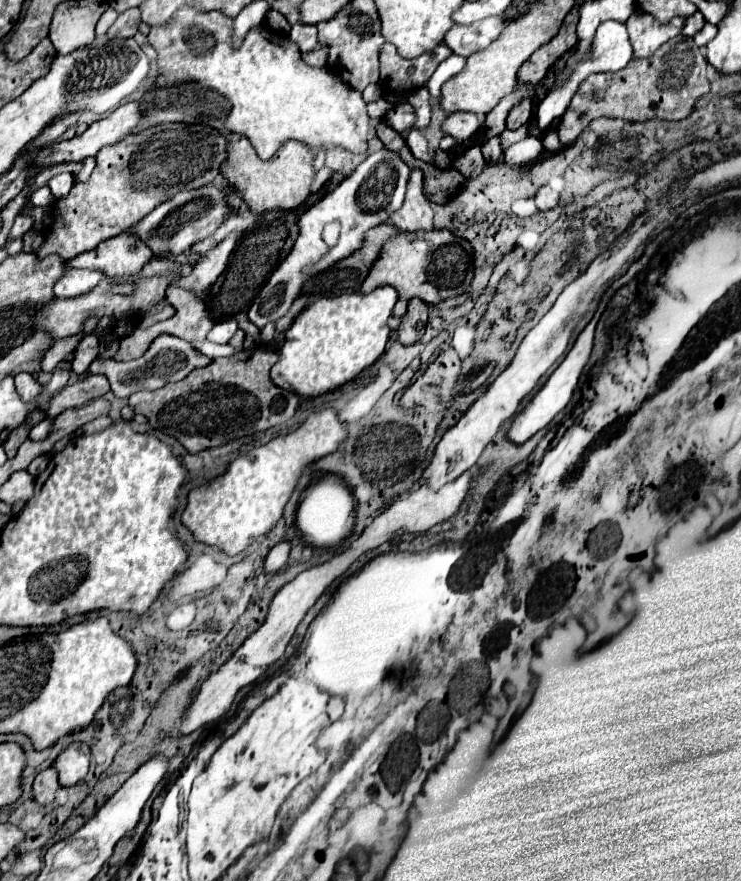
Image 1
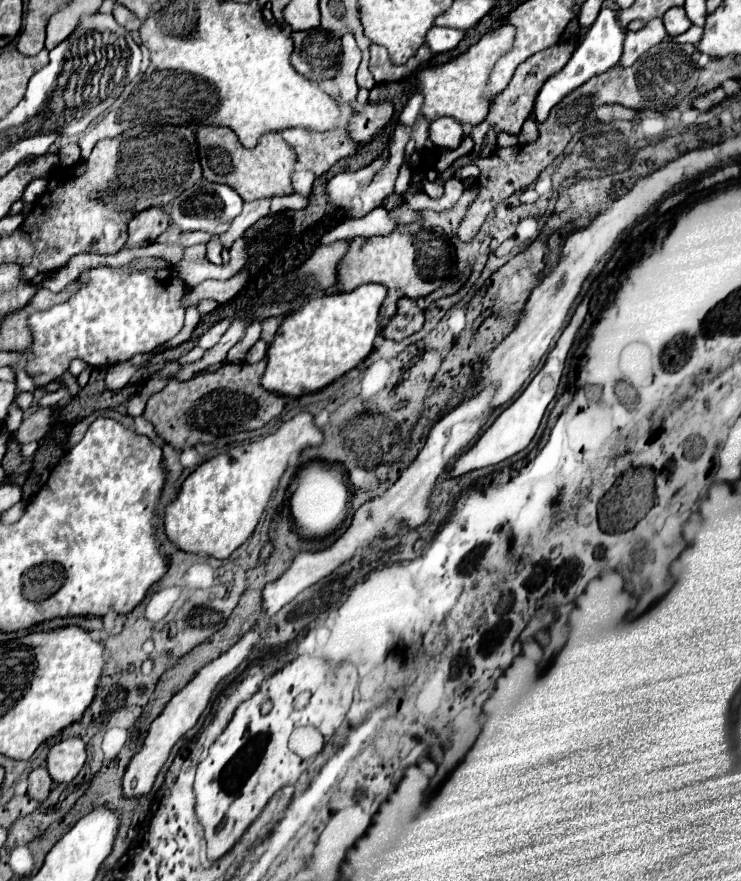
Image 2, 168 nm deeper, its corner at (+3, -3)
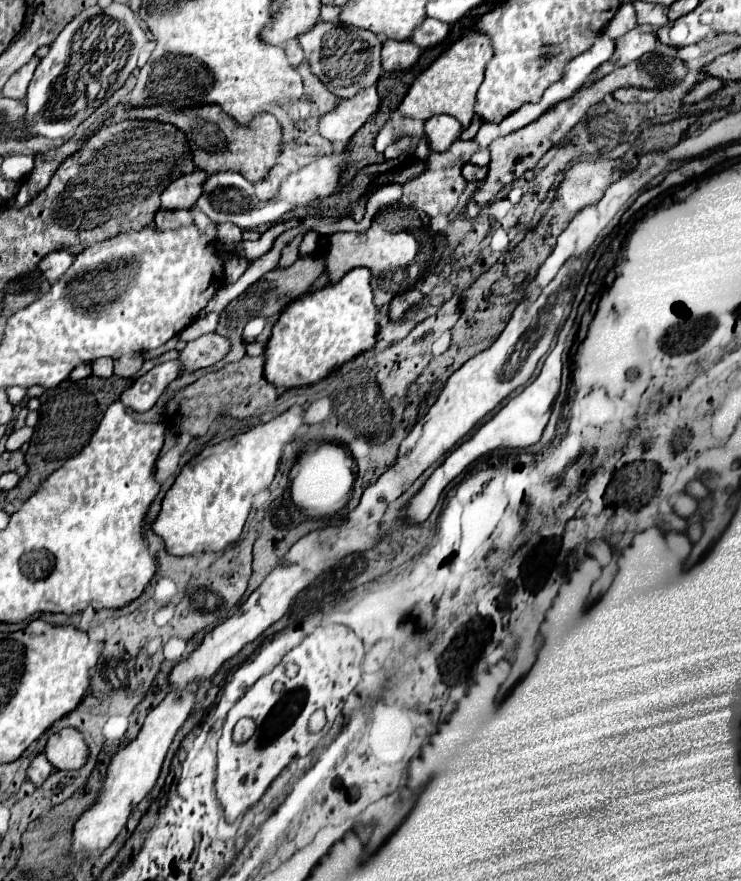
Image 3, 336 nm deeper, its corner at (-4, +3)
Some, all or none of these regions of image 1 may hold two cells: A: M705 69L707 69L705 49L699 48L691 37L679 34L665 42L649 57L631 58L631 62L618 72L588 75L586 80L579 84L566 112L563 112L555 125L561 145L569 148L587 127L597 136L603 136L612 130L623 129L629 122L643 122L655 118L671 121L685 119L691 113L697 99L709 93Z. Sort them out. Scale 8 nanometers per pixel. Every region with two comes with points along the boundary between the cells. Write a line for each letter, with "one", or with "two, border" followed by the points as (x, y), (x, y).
A: two, border (629, 121), (626, 118), (599, 116), (588, 126)

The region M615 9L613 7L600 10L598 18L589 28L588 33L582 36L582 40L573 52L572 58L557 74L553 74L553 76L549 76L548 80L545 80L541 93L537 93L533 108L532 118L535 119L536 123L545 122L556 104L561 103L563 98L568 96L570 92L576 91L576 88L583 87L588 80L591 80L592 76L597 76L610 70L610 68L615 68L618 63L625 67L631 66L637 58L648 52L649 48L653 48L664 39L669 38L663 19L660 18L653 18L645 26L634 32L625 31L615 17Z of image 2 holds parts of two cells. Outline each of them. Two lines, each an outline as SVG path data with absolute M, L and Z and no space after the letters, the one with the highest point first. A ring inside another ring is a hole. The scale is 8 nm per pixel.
M613 7L600 10L598 18L589 28L588 33L582 36L582 40L580 40L580 44L573 52L572 58L557 74L553 74L553 76L549 76L548 80L545 80L541 93L537 93L533 108L532 118L535 119L536 123L545 122L556 104L561 103L563 98L568 96L570 92L576 91L576 88L583 87L588 80L591 80L592 76L602 74L602 72L606 72L618 65L624 50L625 30L621 28L615 17L615 9Z
M653 18L634 32L625 31L624 50L619 64L625 67L631 66L637 58L648 52L649 48L667 38L669 38L668 31L664 27L663 19L660 18Z

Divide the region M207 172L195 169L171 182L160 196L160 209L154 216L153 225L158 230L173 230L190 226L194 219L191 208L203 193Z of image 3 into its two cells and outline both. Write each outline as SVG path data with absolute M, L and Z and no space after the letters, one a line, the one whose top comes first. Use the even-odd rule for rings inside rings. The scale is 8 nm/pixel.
M195 169L190 174L177 178L161 193L160 207L168 210L191 210L203 193L207 178L207 172L201 169Z
M160 207L154 216L153 225L158 230L173 230L183 226L190 226L194 222L193 220L190 209L168 210Z

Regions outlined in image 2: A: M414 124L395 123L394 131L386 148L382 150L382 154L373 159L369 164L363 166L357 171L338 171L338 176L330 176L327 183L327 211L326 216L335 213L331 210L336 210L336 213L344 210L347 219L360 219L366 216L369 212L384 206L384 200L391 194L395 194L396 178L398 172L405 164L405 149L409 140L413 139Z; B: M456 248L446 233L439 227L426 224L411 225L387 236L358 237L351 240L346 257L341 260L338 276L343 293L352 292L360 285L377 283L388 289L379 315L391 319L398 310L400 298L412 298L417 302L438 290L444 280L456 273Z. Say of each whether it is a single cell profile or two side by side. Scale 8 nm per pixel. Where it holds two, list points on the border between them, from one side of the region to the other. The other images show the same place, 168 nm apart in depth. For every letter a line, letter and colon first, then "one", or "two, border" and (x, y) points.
A: one
B: one

